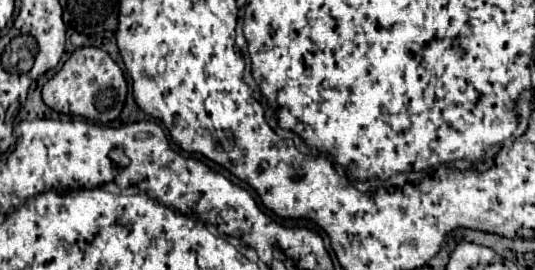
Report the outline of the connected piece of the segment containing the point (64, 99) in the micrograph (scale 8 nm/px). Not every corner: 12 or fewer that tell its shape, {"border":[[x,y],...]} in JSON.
{"border":[[98,47],[76,49],[42,87],[50,109],[102,123],[128,83]]}

